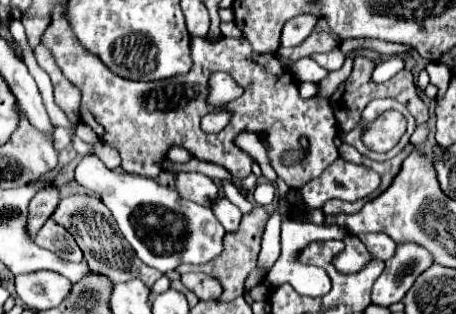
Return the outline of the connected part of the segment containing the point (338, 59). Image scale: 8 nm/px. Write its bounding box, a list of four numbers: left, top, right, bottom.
[311,48,345,72]

